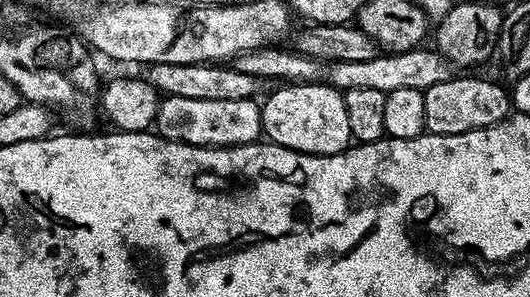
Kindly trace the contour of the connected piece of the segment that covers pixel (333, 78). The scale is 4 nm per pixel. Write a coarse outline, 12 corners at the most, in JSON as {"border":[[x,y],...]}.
{"border":[[431,46],[328,63],[326,83],[426,92],[450,80],[451,63]]}

